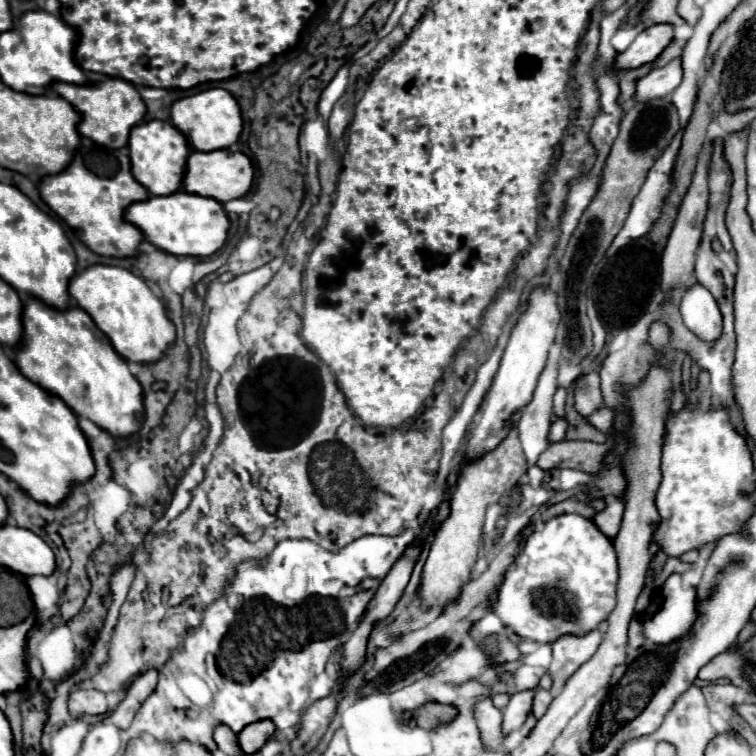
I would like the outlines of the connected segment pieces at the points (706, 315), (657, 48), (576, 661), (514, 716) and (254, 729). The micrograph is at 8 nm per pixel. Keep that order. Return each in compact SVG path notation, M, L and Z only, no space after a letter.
M694 284L686 290L680 302L680 314L690 332L704 342L714 342L722 334L722 314L714 296L702 286Z
M654 24L650 28L644 28L630 44L630 48L618 54L616 66L620 70L626 70L626 68L638 68L646 62L654 62L662 54L662 50L672 42L672 38L674 38L672 24Z
M590 630L584 636L564 634L558 640L552 642L554 660L548 668L548 674L554 680L554 690L564 684L586 660L592 658L592 654L598 650L602 642L602 632Z
M524 690L524 692L516 692L510 698L510 704L504 708L504 732L510 734L514 730L518 730L526 716L532 712L532 702L534 702L536 690Z
M260 720L260 722L254 722L250 726L246 726L240 736L238 736L238 744L240 748L246 752L246 754L254 754L258 752L264 742L274 734L276 730L276 724L272 720Z

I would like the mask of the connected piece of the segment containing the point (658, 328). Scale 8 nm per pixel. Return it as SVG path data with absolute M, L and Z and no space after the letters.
M662 322L652 324L652 328L650 328L650 344L654 348L664 348L668 342L670 342L670 330L668 330L668 326L662 324Z

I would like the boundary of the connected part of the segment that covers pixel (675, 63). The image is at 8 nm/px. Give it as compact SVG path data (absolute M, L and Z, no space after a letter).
M682 58L670 60L662 68L654 68L648 76L638 80L636 100L652 100L670 96L682 82Z

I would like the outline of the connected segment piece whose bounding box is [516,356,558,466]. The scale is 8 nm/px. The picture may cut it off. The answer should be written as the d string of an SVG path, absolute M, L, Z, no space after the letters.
M550 356L540 382L536 386L532 402L522 410L520 422L518 422L518 432L520 432L520 442L524 448L524 456L528 466L534 466L538 456L548 448L548 428L550 428L550 416L552 416L552 398L556 392L556 358Z

